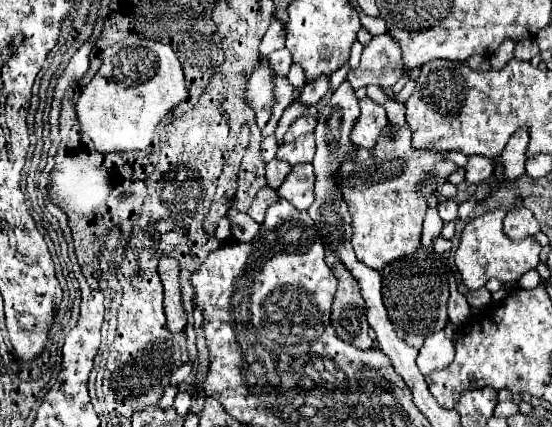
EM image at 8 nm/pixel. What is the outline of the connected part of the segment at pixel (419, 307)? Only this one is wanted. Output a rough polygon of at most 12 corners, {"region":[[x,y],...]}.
{"region":[[420,244],[382,268],[398,338],[420,348],[448,322],[448,262]]}

